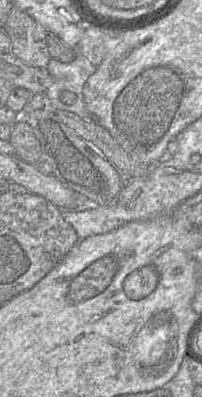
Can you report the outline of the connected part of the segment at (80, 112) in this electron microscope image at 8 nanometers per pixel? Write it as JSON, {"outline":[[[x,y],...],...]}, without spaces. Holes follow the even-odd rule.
{"outline":[[[77,52],[71,63],[62,63],[51,58],[47,69],[53,77],[53,84],[45,91],[45,95],[50,100],[52,107],[69,111],[83,119],[93,119],[84,102],[83,88],[97,68],[84,55]],[[64,91],[72,91],[76,94],[74,104],[67,105],[61,100]]]}

